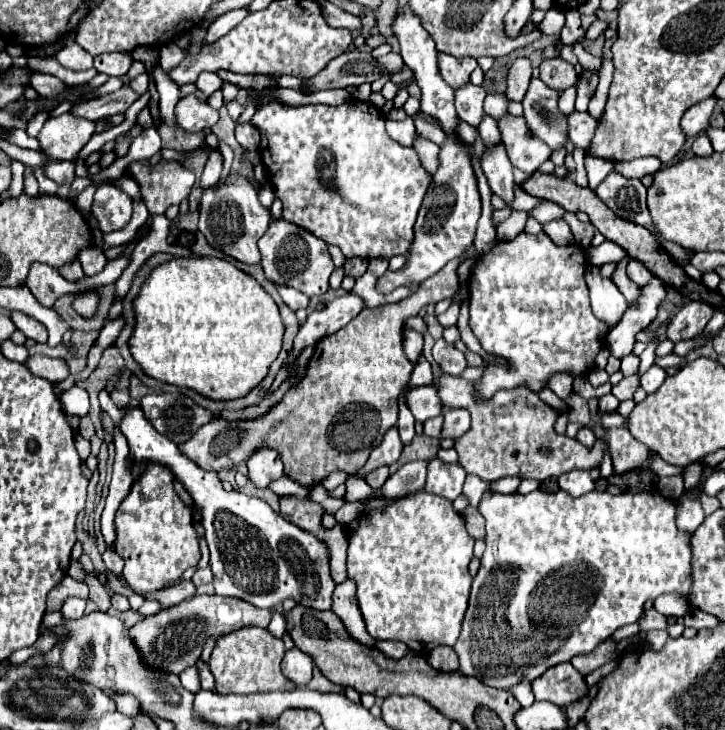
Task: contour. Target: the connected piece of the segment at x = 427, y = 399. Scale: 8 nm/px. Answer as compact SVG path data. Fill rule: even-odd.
M414 386L414 388L406 388L404 390L404 396L406 396L406 404L408 404L410 412L420 422L442 414L440 398L438 398L434 386Z

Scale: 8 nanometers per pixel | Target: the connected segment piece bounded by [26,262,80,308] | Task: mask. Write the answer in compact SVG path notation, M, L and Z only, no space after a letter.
M38 262L32 264L30 274L26 278L26 286L34 294L34 298L46 308L52 308L60 296L80 288L78 282L68 282L58 274L58 270Z

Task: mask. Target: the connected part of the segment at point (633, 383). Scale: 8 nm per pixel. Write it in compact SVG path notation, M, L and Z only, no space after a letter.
M638 374L622 378L622 380L620 380L620 384L612 386L612 394L614 394L618 400L628 400L628 398L632 398L632 396L634 396L636 388L638 388Z

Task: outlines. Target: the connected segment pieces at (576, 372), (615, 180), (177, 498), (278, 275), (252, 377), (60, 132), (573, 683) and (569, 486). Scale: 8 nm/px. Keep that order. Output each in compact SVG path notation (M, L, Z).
M522 232L510 242L496 242L490 252L478 258L468 284L470 328L486 352L504 356L512 366L512 370L502 370L498 366L486 368L486 374L476 382L482 398L490 398L494 392L514 386L526 386L538 392L544 386L546 378L554 372L570 372L572 376L580 376L594 368L594 358L604 346L608 326L590 310L588 286L584 282L586 268L588 260L582 248L578 248L576 244L556 246L544 232Z
M612 170L596 188L598 198L620 218L650 228L650 214L646 208L646 186L636 178L626 178Z
M144 462L144 472L134 480L130 494L120 504L114 518L114 526L116 526L114 550L126 562L122 576L126 578L132 590L154 592L154 590L160 590L162 586L176 584L186 568L196 566L200 562L198 538L194 534L194 524L192 524L192 512L194 512L194 500L190 498L188 490L184 490L184 486L174 478L174 474L158 462Z
M284 218L272 220L266 234L258 240L258 248L262 254L260 264L268 280L282 286L292 286L308 298L322 296L328 290L328 278L334 270L332 258L328 254L328 244L314 234L308 234L308 230L302 230L302 226L294 226Z
M214 256L178 258L156 266L132 302L136 324L130 336L130 352L140 368L166 384L192 388L208 398L232 400L246 396L266 374L282 348L284 324L276 302L262 290L256 278Z
M66 112L62 116L48 118L38 140L44 154L58 160L72 160L90 140L94 130L96 122L88 118L74 118L74 114Z
M562 662L548 668L542 678L534 680L532 690L536 700L546 700L560 708L566 708L574 702L580 702L590 688L586 684L586 678L570 662Z
M570 470L558 478L558 484L562 490L566 490L572 496L582 496L594 490L594 482L588 470Z

